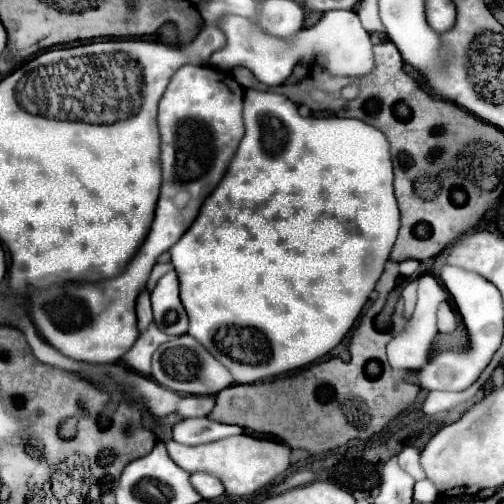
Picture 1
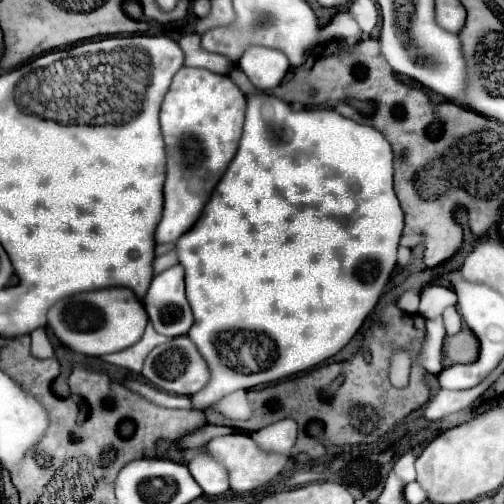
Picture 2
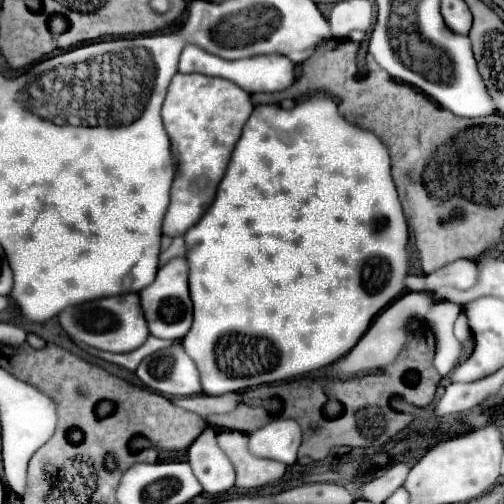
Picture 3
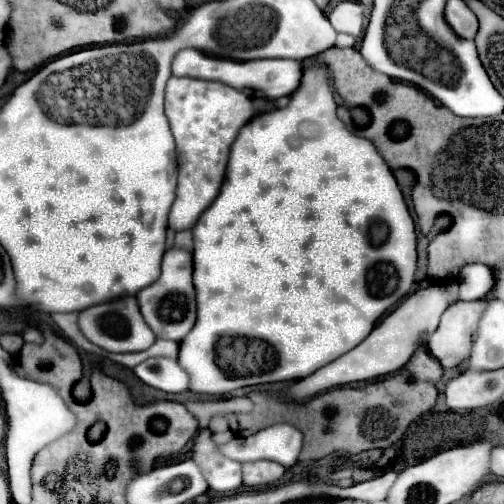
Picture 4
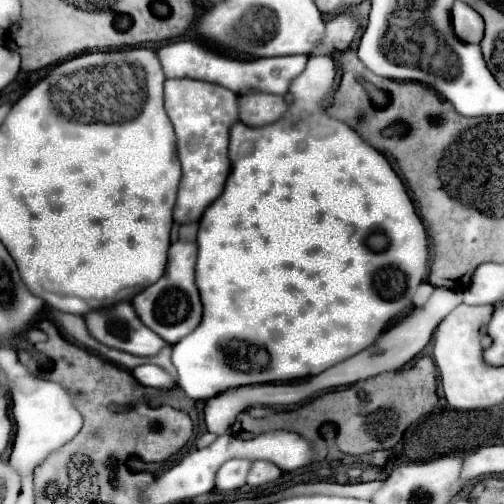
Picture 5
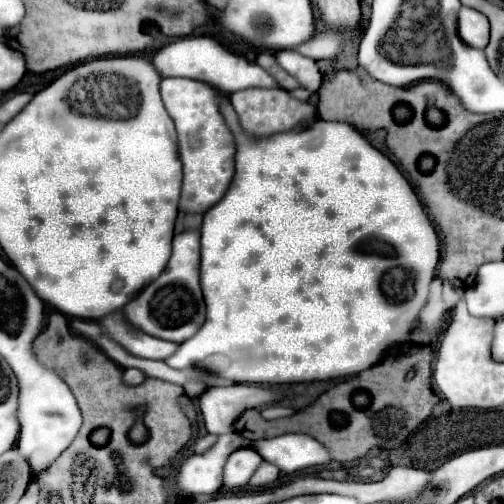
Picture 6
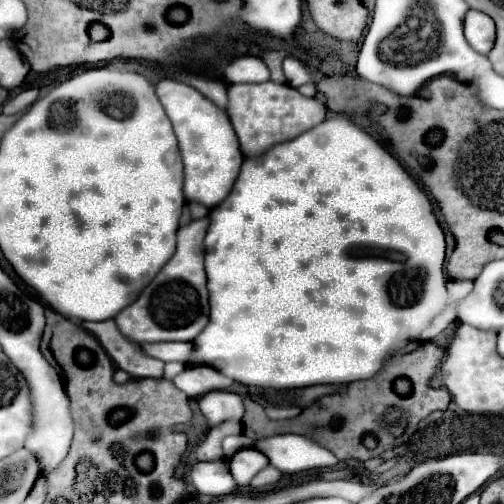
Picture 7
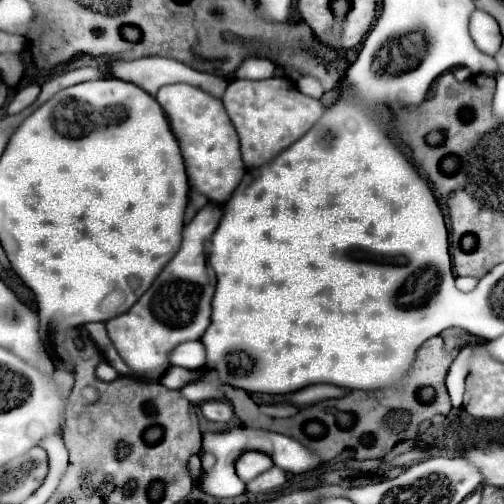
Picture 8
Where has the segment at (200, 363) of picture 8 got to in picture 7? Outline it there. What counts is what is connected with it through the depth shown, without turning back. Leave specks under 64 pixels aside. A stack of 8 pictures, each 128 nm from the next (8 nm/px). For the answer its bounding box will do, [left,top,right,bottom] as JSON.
[142,342,192,362]

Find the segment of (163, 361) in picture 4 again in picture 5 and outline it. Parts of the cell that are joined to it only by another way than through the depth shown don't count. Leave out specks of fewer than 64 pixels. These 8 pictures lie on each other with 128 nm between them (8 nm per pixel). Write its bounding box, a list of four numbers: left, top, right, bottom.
[132,364,176,388]

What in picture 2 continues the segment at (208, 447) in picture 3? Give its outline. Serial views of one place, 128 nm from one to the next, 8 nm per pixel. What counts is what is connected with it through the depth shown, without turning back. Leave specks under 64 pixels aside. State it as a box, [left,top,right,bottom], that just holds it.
[188,458,228,496]

